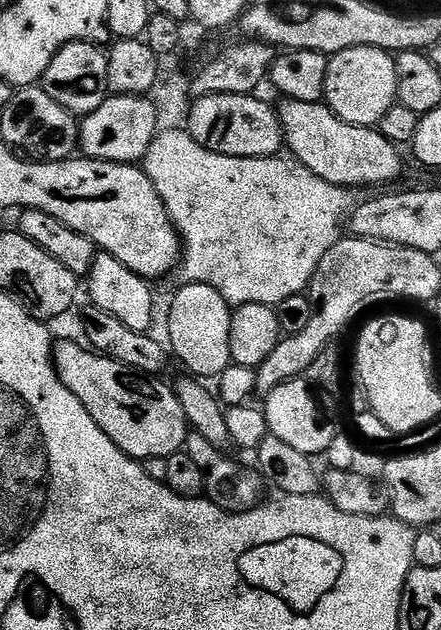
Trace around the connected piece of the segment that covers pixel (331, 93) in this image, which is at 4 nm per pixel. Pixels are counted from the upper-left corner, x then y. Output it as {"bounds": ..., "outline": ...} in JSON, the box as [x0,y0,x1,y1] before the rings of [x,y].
{"bounds":[324,47,397,127],"outline":[[[353,47],[336,52],[327,65],[324,102],[343,121],[360,127],[377,127],[383,113],[397,102],[394,56],[377,47]]]}

